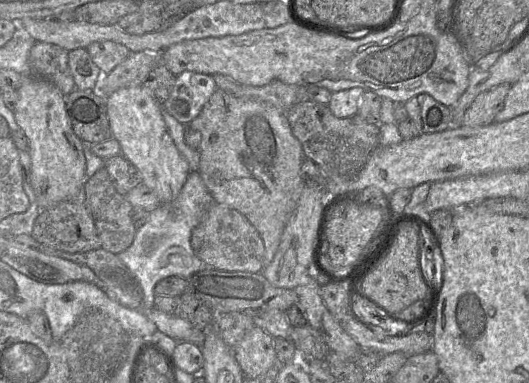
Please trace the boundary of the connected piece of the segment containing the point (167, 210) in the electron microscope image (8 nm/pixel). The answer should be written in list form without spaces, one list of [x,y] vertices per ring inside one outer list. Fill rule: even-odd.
[[[190,172],[178,197],[172,203],[160,205],[151,211],[148,221],[137,229],[131,246],[117,254],[119,260],[137,279],[142,289],[145,308],[154,307],[154,288],[162,279],[170,276],[188,279],[197,272],[212,269],[195,255],[191,246],[191,235],[214,203],[199,173]],[[151,241],[155,243],[155,249],[148,252]]]

